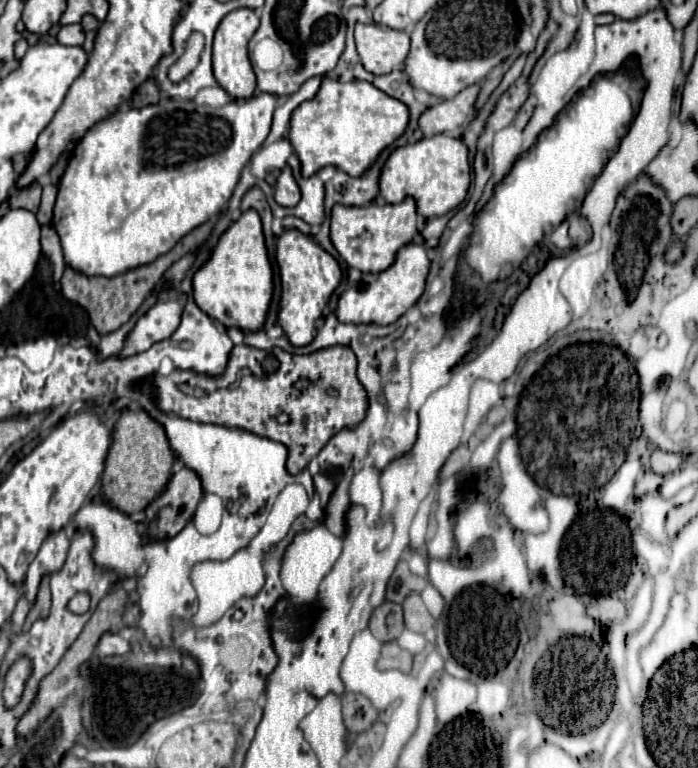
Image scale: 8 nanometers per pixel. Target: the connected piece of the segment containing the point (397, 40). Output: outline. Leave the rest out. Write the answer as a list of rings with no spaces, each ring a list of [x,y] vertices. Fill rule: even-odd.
[[[356,22],[354,28],[356,50],[362,66],[372,74],[388,74],[406,60],[410,50],[410,36],[378,24]],[[398,32],[398,34],[390,34]]]

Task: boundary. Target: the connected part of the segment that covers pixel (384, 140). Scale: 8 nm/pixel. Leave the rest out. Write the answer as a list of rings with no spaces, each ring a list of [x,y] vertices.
[[[324,76],[318,94],[292,112],[286,138],[300,160],[302,178],[310,178],[324,166],[336,166],[350,176],[360,176],[386,146],[402,136],[406,124],[408,108],[370,82],[338,82]]]

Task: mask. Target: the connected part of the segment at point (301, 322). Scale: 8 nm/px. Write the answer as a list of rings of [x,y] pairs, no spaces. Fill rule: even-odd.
[[[294,228],[287,229],[278,238],[276,264],[280,270],[280,284],[282,284],[278,324],[282,326],[292,346],[306,346],[314,338],[314,322],[322,316],[322,310],[330,294],[340,284],[340,278],[342,278],[340,266],[310,236],[304,236]]]

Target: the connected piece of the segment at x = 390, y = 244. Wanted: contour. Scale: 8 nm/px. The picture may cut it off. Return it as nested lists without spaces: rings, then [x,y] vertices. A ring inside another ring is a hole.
[[[406,198],[400,204],[366,204],[366,206],[334,206],[330,218],[330,240],[342,260],[360,272],[382,272],[392,262],[396,252],[412,242],[418,232],[416,204]]]

